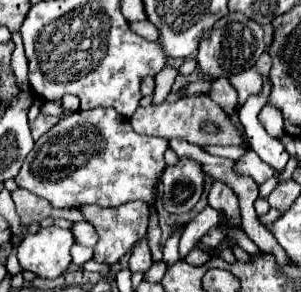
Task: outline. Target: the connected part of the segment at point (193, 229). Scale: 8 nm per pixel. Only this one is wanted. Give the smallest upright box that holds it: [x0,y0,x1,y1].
[179,205,223,260]

